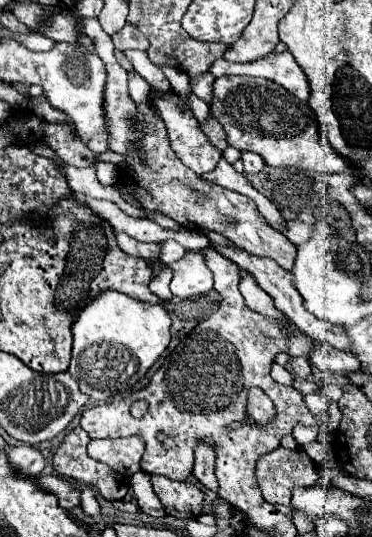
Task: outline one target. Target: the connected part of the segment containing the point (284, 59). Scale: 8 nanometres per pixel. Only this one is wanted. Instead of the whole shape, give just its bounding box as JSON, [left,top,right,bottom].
[210,51,308,101]

